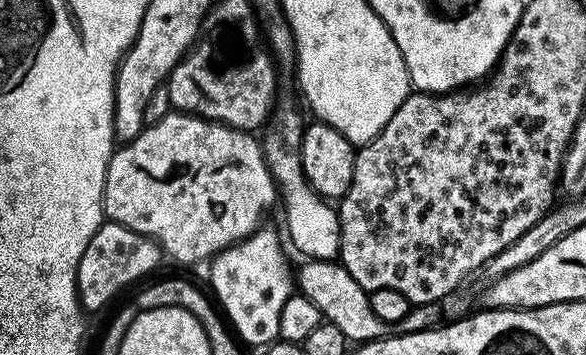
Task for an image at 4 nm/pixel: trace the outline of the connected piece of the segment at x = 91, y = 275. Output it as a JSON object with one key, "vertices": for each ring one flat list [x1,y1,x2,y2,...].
{"vertices":[[114,224,104,225,93,236,93,240,89,240,85,256,81,256,81,264,77,264,80,306,87,312,101,309,118,290,145,277,150,270,157,269,159,258,161,247,154,238,146,238,144,234]]}

